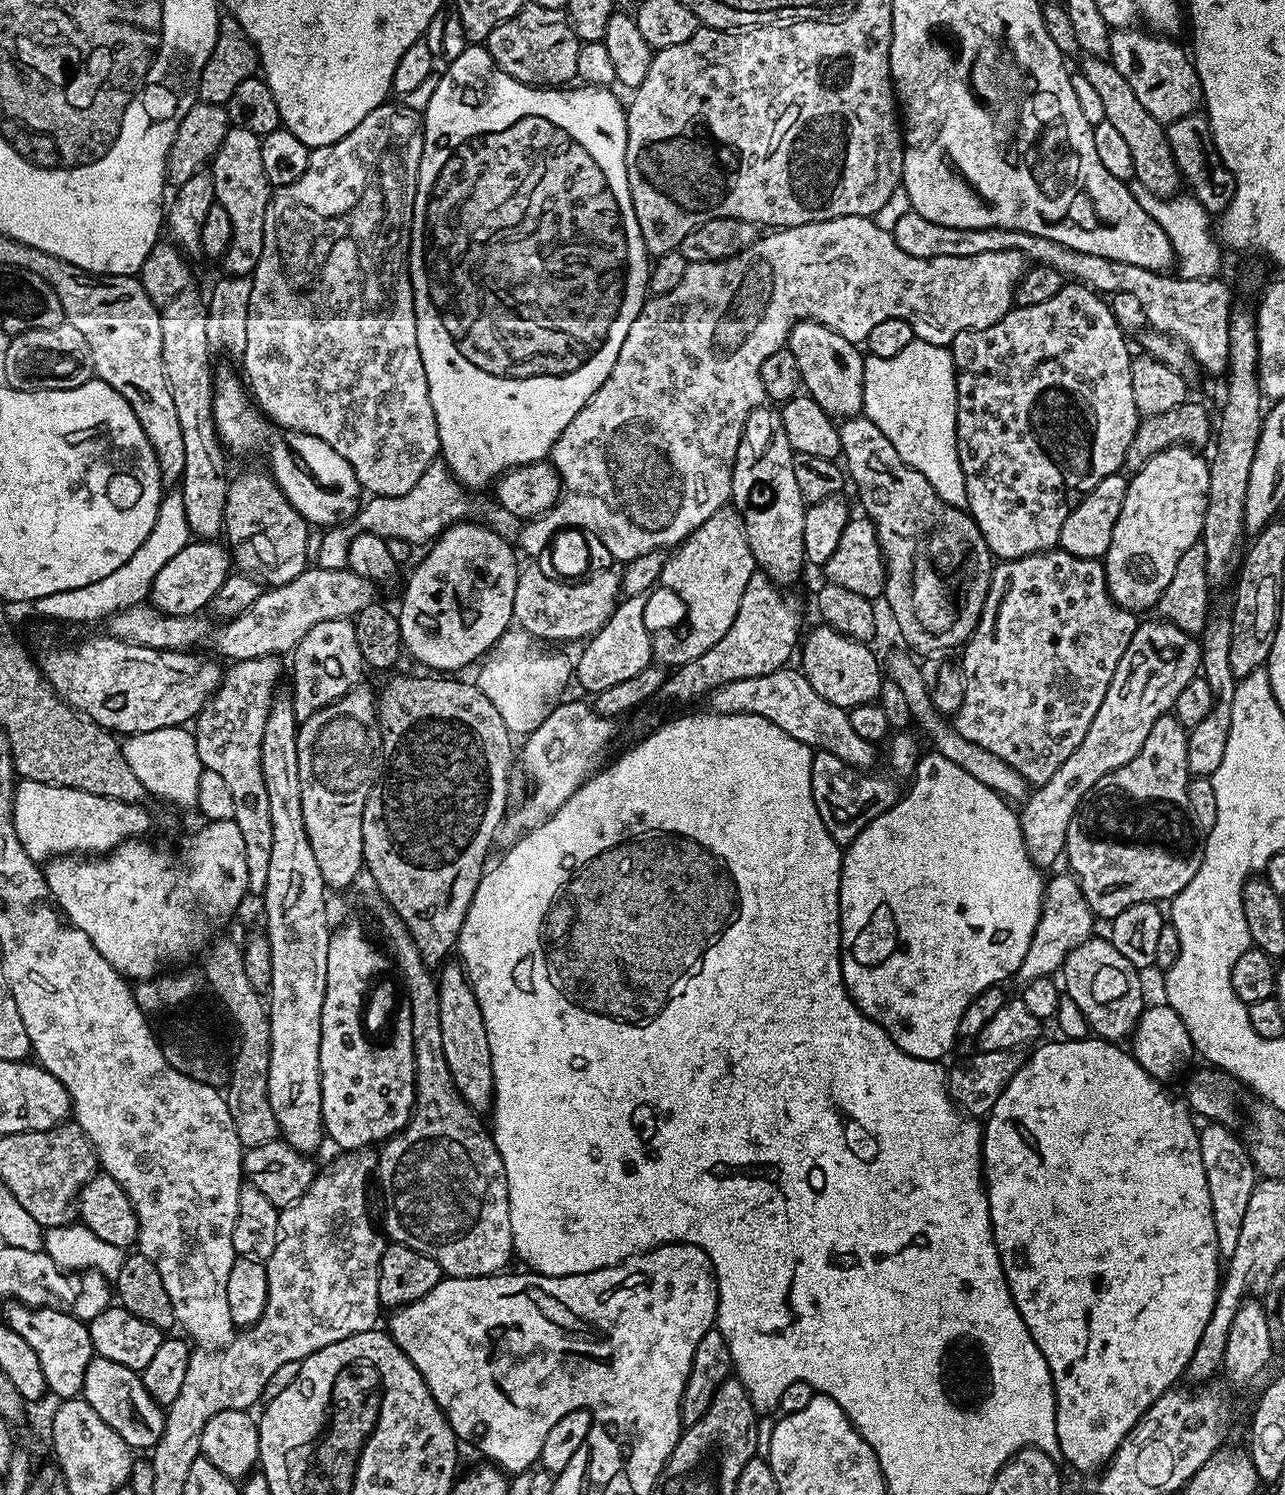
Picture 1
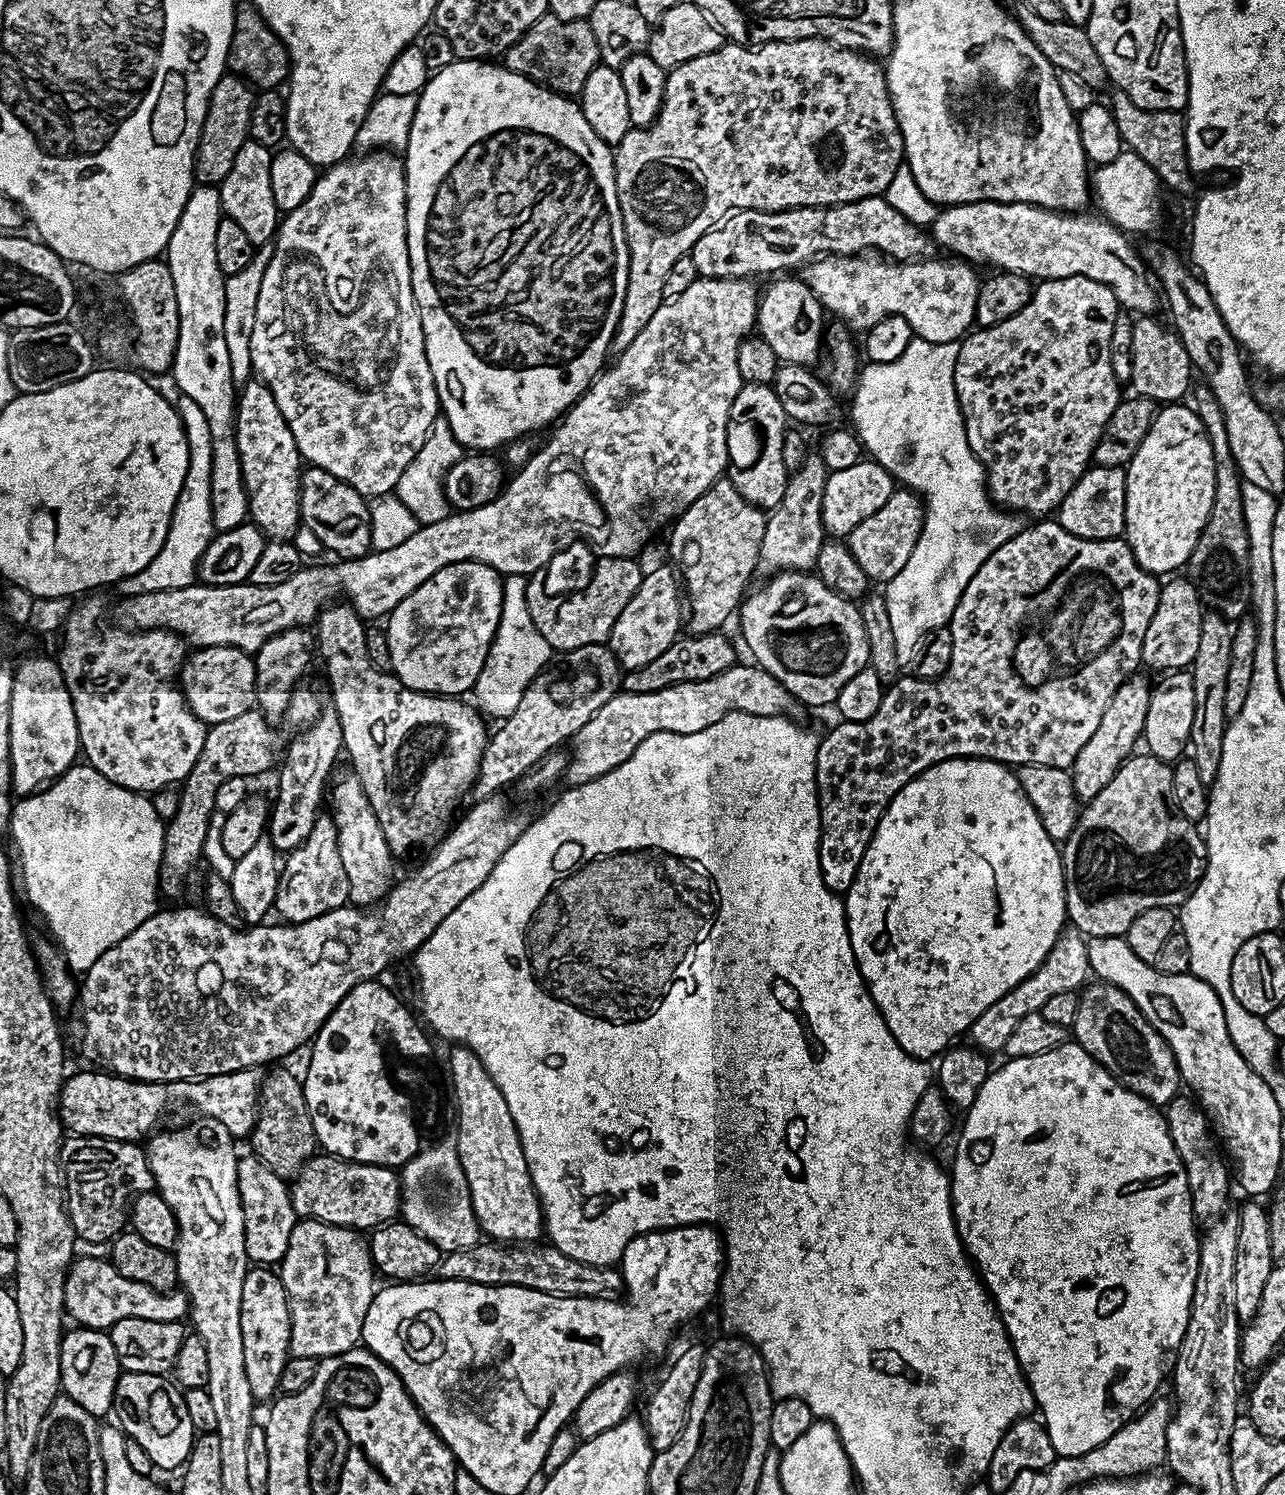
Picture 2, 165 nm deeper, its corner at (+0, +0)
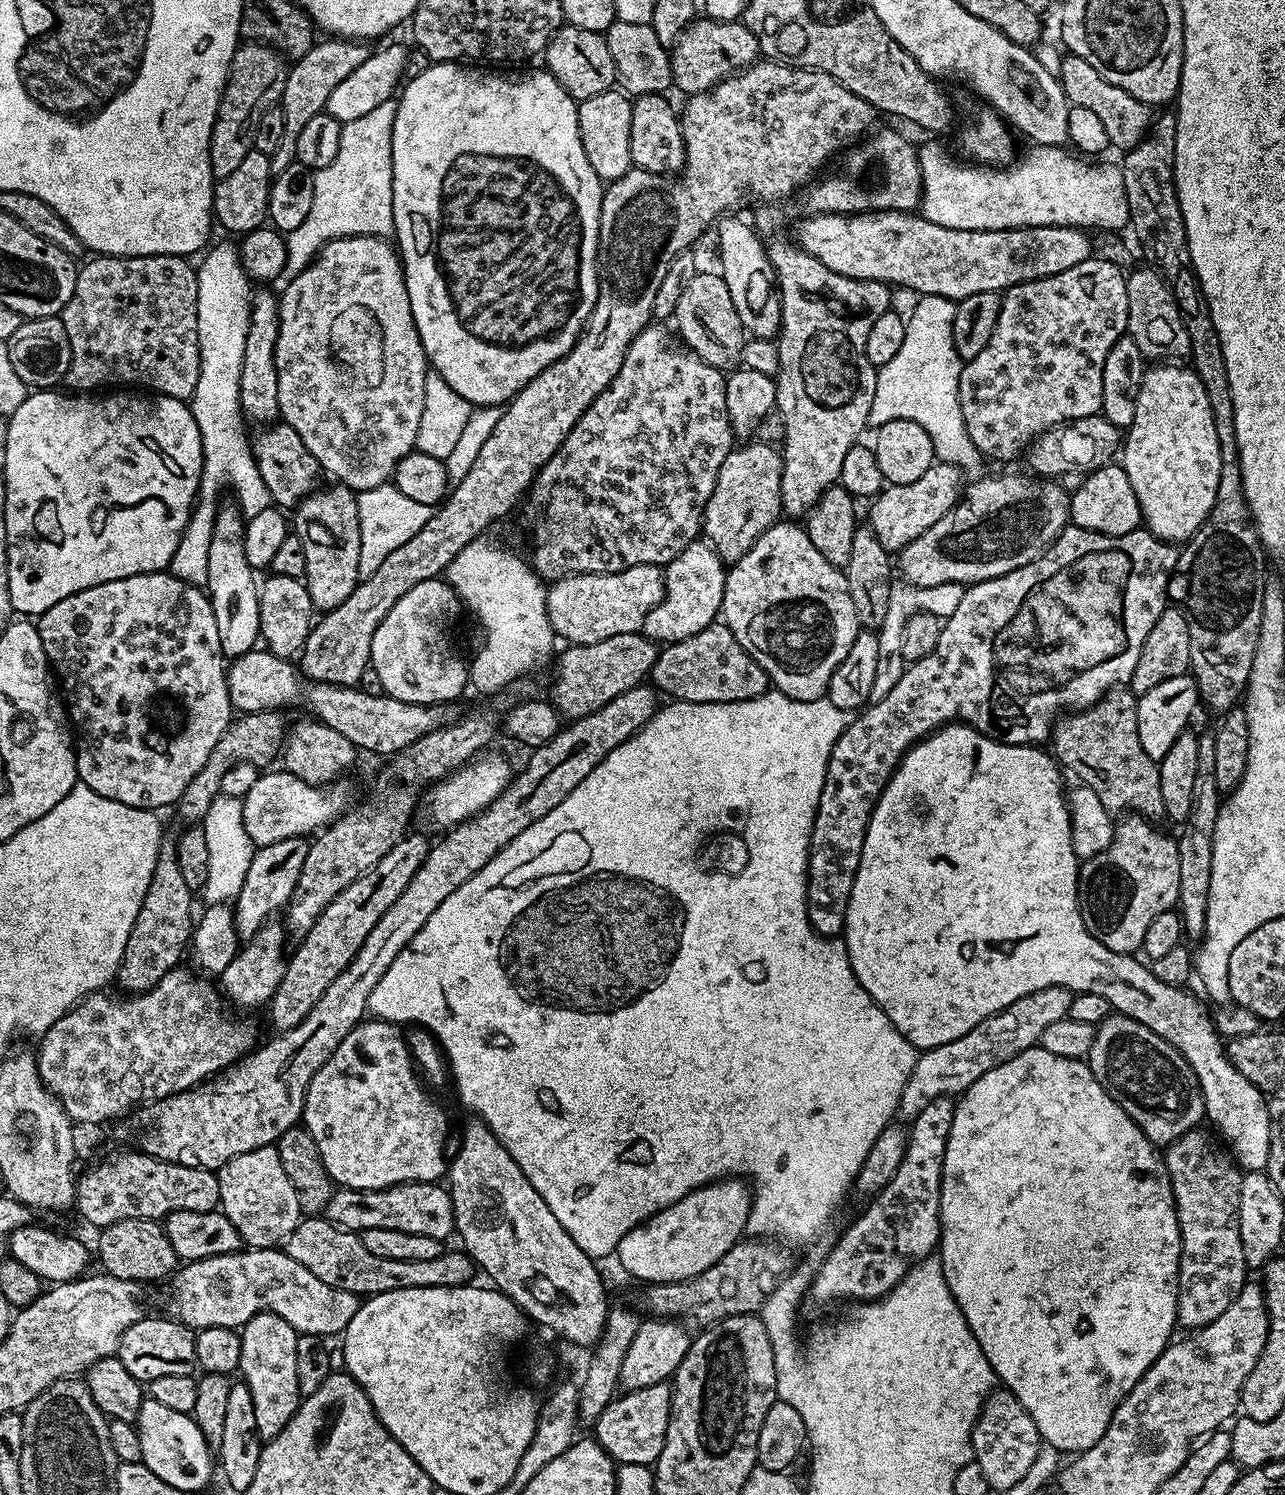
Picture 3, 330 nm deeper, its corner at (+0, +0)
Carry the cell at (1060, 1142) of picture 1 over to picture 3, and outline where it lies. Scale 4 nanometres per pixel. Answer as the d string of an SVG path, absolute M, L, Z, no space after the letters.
M1039 1046L1027 1048L1022 1050L1022 1054L1010 1058L1010 1062L1002 1062L1002 1066L994 1066L994 1070L986 1070L986 1074L982 1074L982 1078L978 1078L978 1082L974 1082L962 1093L962 1098L956 1100L956 1113L954 1114L954 1122L950 1126L950 1138L946 1142L946 1158L942 1166L938 1255L942 1262L942 1270L946 1274L946 1282L954 1294L974 1338L978 1338L978 1346L982 1346L982 1354L986 1354L986 1362L990 1362L990 1366L995 1370L997 1381L1007 1391L1013 1392L1018 1398L1018 1402L1022 1402L1022 1406L1026 1406L1026 1414L1030 1414L1030 1418L1034 1418L1034 1426L1038 1426L1041 1441L1047 1447L1049 1444L1050 1447L1057 1448L1060 1452L1072 1452L1068 1454L1085 1452L1098 1442L1098 1438L1102 1438L1102 1434L1106 1434L1106 1426L1110 1426L1110 1418L1114 1418L1114 1410L1118 1410L1118 1406L1124 1401L1126 1394L1130 1394L1130 1390L1134 1390L1138 1378L1142 1378L1142 1374L1146 1374L1146 1370L1150 1370L1150 1366L1154 1366L1156 1359L1160 1357L1173 1339L1172 1331L1177 1331L1178 1328L1176 1311L1178 1310L1178 1294L1180 1293L1178 1286L1180 1231L1178 1230L1176 1203L1174 1202L1168 1167L1165 1166L1163 1155L1158 1151L1157 1145L1151 1144L1146 1138L1146 1134L1142 1134L1142 1130L1138 1130L1134 1118L1130 1118L1130 1114L1126 1114L1126 1110L1122 1110L1122 1106L1118 1106L1118 1102L1114 1102L1114 1098L1110 1098L1108 1091L1100 1085L1098 1078L1094 1078L1094 1074L1083 1059L1061 1058L1059 1054L1050 1054L1050 1050Z

